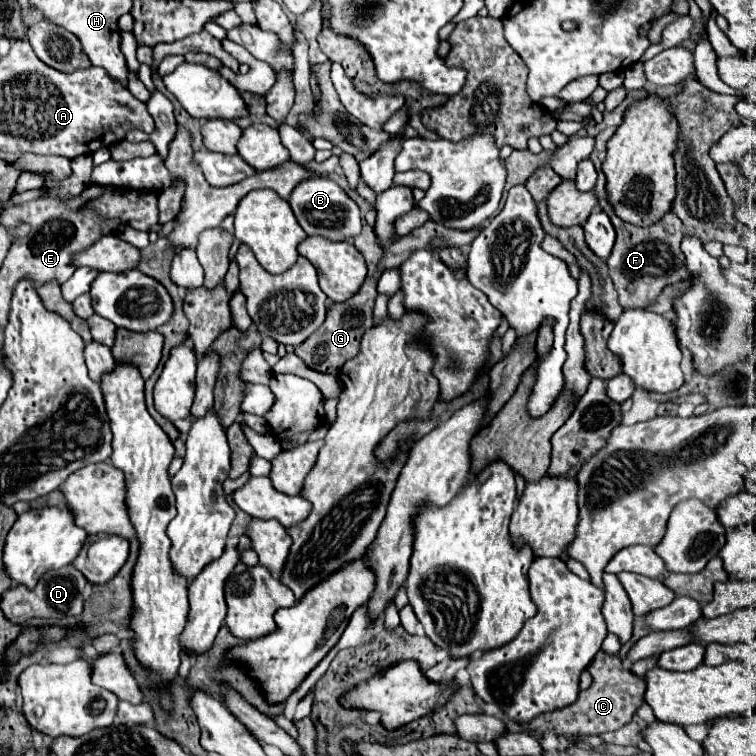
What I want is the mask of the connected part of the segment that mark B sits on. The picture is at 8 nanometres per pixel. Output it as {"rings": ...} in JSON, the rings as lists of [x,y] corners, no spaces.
{"rings":[[[313,178],[313,180],[301,182],[293,190],[293,194],[289,198],[289,204],[291,204],[293,212],[295,212],[297,222],[301,224],[301,228],[309,236],[323,236],[323,238],[327,238],[331,242],[347,242],[347,240],[353,240],[355,236],[361,234],[359,206],[333,180]]]}

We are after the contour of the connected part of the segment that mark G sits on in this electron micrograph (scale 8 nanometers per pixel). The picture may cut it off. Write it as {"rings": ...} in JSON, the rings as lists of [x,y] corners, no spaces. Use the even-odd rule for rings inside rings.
{"rings":[[[367,278],[365,284],[361,286],[361,290],[353,298],[339,302],[339,304],[331,304],[325,324],[317,332],[313,332],[313,336],[309,336],[301,346],[297,346],[295,354],[299,358],[303,358],[303,362],[309,368],[337,376],[337,372],[341,372],[343,364],[347,360],[351,360],[353,356],[357,356],[357,352],[361,350],[361,336],[369,328],[373,328],[375,298],[377,298],[377,284],[371,278]]]}

